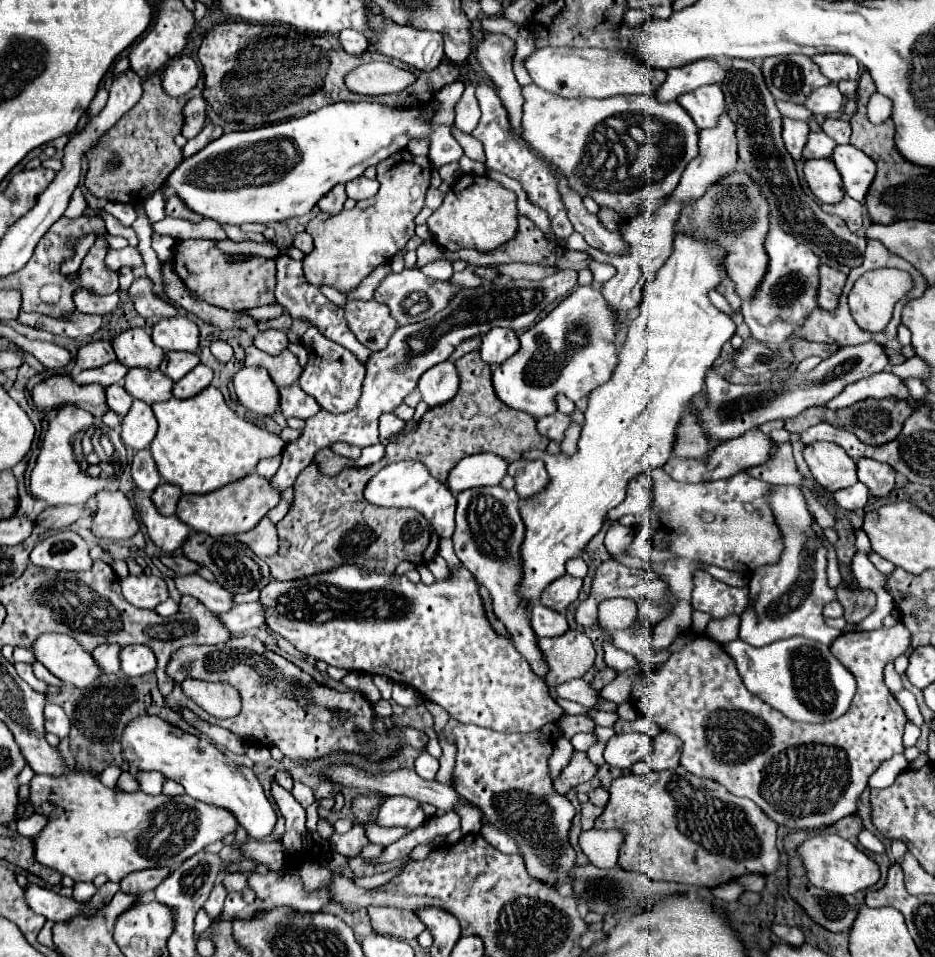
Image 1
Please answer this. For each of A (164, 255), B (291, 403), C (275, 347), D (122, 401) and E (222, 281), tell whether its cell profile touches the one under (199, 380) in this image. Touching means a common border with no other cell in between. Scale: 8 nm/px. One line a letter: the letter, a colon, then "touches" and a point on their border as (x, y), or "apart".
A: apart
B: apart
C: apart
D: apart
E: apart

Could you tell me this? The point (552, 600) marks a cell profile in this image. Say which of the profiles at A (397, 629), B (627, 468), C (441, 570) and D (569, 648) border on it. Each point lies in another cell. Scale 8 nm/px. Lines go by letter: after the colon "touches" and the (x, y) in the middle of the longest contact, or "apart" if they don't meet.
A: apart
B: touches (548, 584)
C: apart
D: apart

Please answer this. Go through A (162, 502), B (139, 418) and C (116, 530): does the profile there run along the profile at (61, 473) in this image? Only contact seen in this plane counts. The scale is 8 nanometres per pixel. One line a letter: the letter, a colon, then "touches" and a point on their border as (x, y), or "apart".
A: apart
B: apart
C: touches (102, 489)

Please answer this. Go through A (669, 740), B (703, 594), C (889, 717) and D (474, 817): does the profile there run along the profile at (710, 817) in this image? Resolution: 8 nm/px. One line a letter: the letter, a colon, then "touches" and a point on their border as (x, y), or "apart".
A: touches (666, 769)
B: apart
C: touches (731, 793)
D: apart

